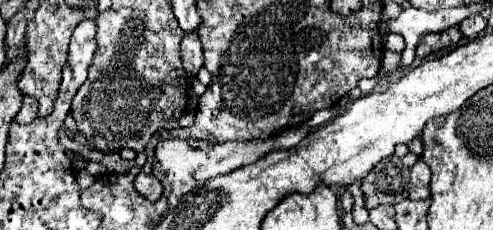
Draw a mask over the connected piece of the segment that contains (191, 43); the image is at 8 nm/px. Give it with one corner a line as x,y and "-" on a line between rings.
193,31
193,35
183,35
181,59
183,59
183,67
185,67
187,75
195,77
199,67
203,65
203,49
201,49
201,39
199,39
197,31

